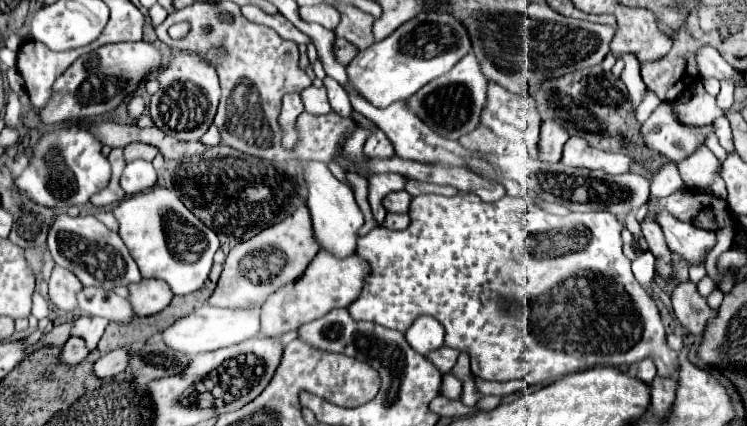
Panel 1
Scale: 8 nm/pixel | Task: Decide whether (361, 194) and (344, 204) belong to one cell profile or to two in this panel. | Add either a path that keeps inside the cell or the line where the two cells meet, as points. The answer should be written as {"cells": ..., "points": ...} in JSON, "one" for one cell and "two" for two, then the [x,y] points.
{"cells":"two","points":[[352,188],[356,203],[364,216],[363,227],[360,227],[357,232],[359,237]]}

